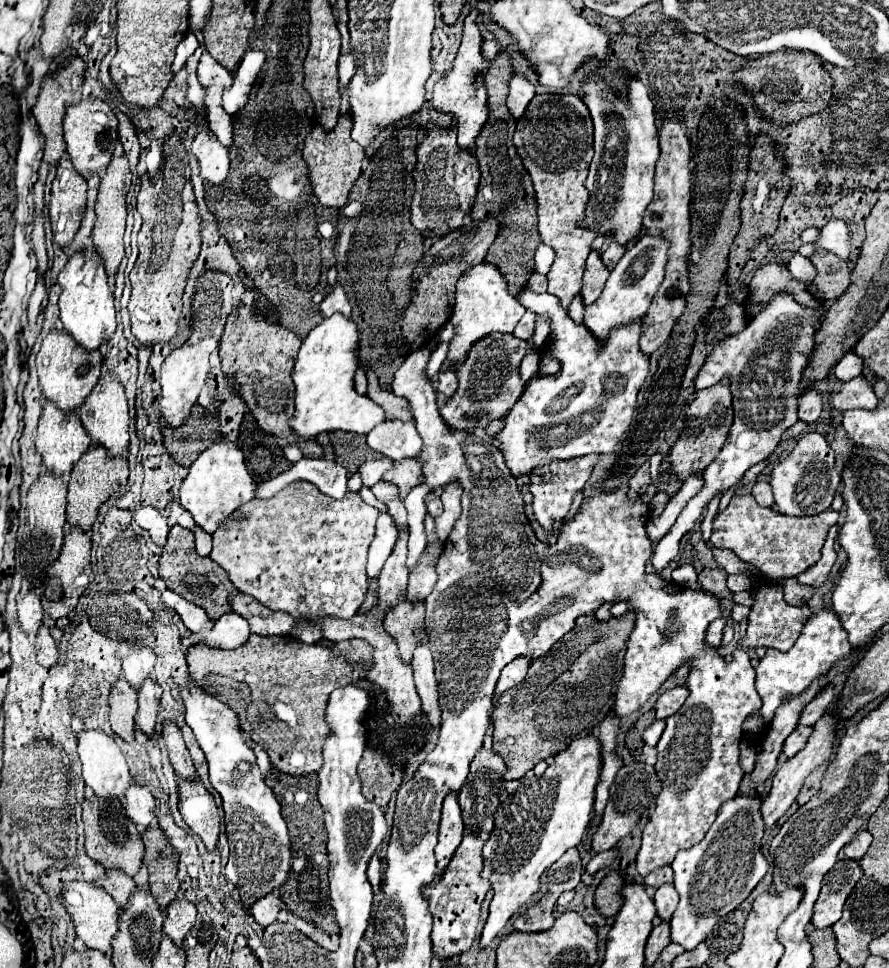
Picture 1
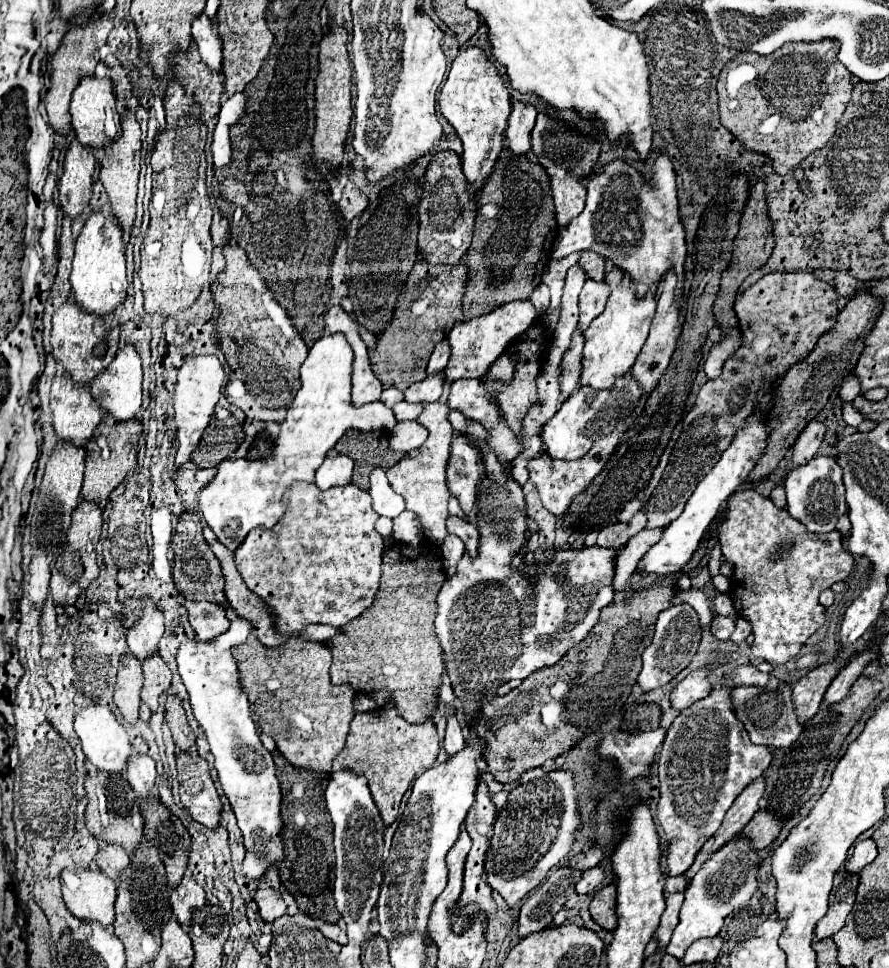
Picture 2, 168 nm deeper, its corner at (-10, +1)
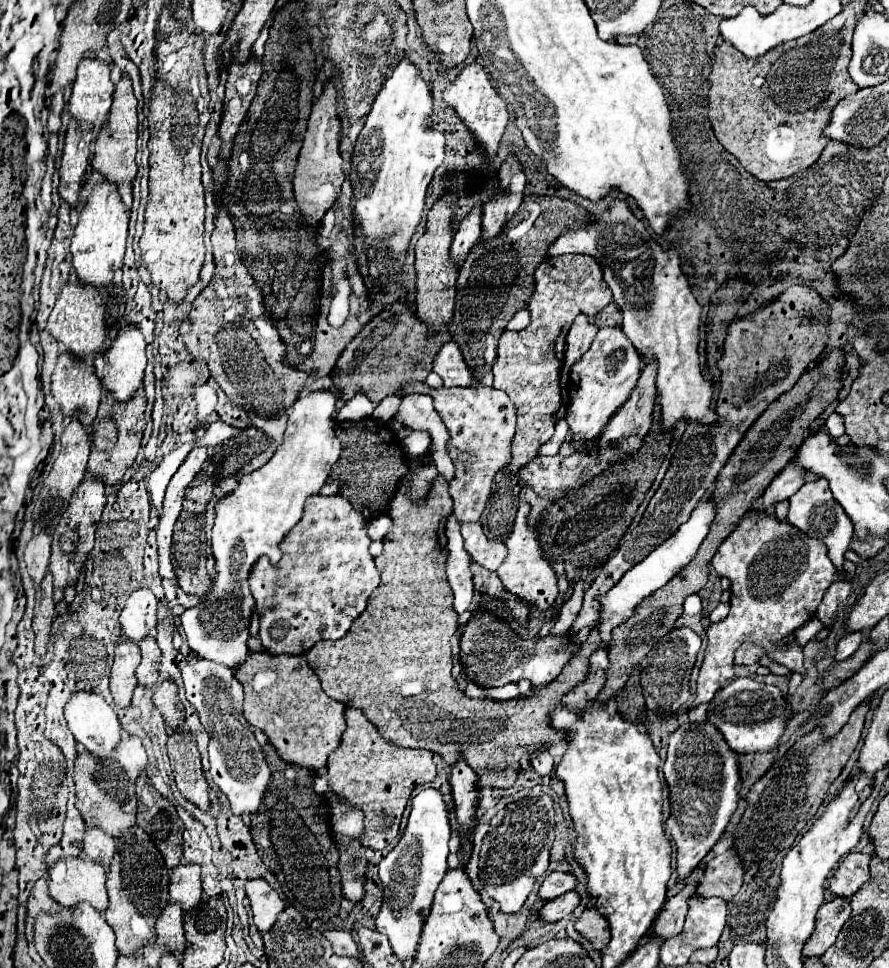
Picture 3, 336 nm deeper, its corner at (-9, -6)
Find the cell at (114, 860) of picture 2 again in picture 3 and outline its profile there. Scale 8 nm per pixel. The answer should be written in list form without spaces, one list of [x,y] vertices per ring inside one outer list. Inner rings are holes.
[[[88,828],[84,834],[84,848],[82,850],[88,858],[94,858],[96,862],[102,862],[108,868],[116,846],[114,846],[114,838],[108,836],[104,830]]]

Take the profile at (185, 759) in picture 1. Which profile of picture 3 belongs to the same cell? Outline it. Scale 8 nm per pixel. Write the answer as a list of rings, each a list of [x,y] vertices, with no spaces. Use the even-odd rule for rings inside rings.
[[[170,678],[162,680],[162,684],[154,690],[152,702],[156,704],[156,708],[160,710],[162,718],[166,720],[166,724],[170,728],[182,726],[182,722],[184,722],[184,704],[180,702],[178,688]]]

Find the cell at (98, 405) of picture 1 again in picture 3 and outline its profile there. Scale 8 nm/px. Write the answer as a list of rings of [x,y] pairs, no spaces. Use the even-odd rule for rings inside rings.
[[[126,326],[126,330],[122,330],[114,342],[110,344],[110,348],[106,352],[96,354],[94,358],[94,366],[98,372],[98,378],[102,380],[102,384],[106,386],[106,390],[110,390],[116,400],[126,402],[130,400],[130,394],[134,394],[140,386],[142,386],[142,378],[144,378],[144,368],[146,368],[146,342],[142,332],[138,330],[138,326]]]

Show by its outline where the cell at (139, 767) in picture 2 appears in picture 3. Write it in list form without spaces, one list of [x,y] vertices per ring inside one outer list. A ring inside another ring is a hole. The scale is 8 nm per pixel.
[[[126,732],[122,734],[122,740],[116,746],[116,760],[132,776],[138,776],[148,766],[146,750],[144,750],[140,738],[134,734],[126,734]]]

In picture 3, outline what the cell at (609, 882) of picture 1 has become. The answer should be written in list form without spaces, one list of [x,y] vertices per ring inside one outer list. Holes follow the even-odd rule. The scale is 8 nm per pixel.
[[[586,908],[582,912],[582,916],[576,920],[574,928],[586,940],[590,940],[596,950],[604,950],[606,944],[608,944],[608,940],[610,940],[608,922],[606,922],[606,918],[598,916],[598,910],[594,910],[594,908]]]

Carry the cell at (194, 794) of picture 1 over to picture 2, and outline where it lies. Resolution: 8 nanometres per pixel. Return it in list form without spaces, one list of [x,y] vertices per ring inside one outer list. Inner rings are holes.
[[[177,753],[177,773],[181,785],[181,803],[189,815],[207,829],[217,829],[223,803],[209,775],[209,765],[197,753]]]

